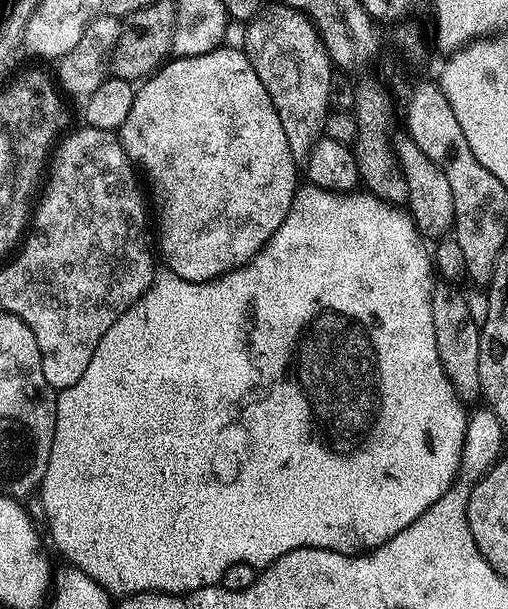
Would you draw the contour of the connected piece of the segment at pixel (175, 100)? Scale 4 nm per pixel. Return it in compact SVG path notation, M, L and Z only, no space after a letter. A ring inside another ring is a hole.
M220 47L215 50L211 50L209 54L195 55L194 57L176 57L166 60L165 64L157 70L156 73L144 78L140 82L139 88L137 89L137 94L135 95L135 103L131 103L131 112L127 114L127 120L124 121L119 130L119 136L121 138L121 146L123 151L129 156L130 161L133 162L134 166L143 174L145 172L145 177L149 180L148 192L151 194L153 192L153 197L155 200L161 204L161 218L156 218L155 221L155 241L159 246L159 257L165 260L164 268L170 273L179 275L183 279L188 281L214 281L216 277L222 277L225 273L230 273L232 269L238 269L243 267L251 260L254 255L265 246L267 242L271 239L271 235L275 235L275 231L279 231L279 227L283 223L283 219L287 219L287 215L291 211L293 206L293 200L297 194L299 188L299 180L297 181L297 173L299 177L299 161L298 158L294 157L291 147L287 143L287 131L283 131L283 123L279 123L279 111L275 111L275 103L271 103L271 95L267 95L267 87L263 87L263 83L259 83L259 77L255 75L255 67L251 67L249 62L249 56L243 52L240 48L237 49L227 49L228 47Z

